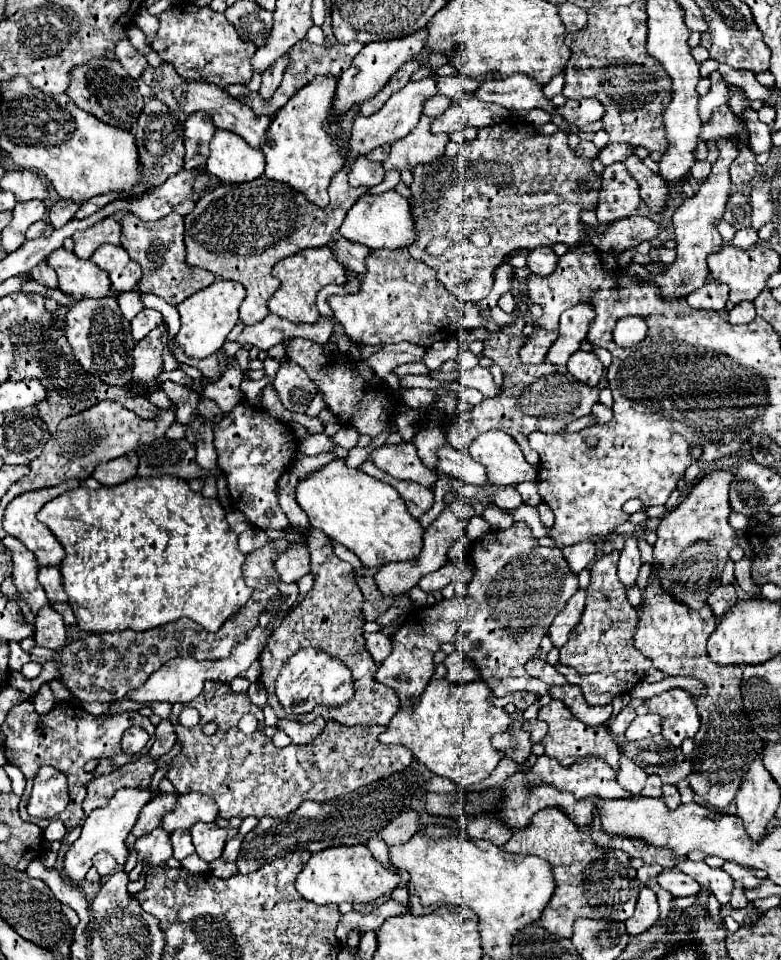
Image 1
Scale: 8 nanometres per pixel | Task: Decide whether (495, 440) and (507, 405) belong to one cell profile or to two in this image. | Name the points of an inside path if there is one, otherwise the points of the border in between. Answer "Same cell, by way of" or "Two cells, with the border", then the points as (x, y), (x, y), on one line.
Two cells, with the border (469, 452), (471, 443), (481, 433), (501, 430), (515, 439), (525, 459), (535, 468)

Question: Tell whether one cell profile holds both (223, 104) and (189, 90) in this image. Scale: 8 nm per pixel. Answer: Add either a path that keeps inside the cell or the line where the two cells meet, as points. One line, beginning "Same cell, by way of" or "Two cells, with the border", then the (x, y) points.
Same cell, by way of (212, 104)

